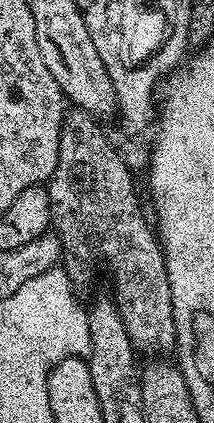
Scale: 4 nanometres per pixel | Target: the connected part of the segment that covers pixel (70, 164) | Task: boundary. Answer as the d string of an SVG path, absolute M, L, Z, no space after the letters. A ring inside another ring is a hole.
M71 108L65 114L58 140L58 162L48 182L52 229L62 244L66 274L75 286L82 287L90 277L90 265L86 261L102 257L103 263L110 268L114 305L118 308L135 350L142 352L143 349L150 353L146 355L158 355L161 349L173 350L178 339L174 326L172 291L166 274L166 256L162 254L162 246L156 240L155 230L151 224L149 227L138 210L138 193L134 190L134 181L130 178L125 159L114 150L113 143L98 125L101 124L83 109Z

